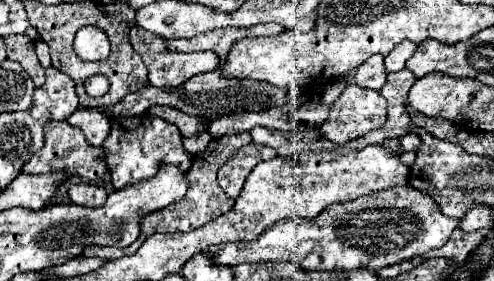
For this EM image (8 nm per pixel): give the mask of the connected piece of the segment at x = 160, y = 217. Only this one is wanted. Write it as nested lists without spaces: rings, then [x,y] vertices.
[[[240,132],[240,134],[230,134],[230,136],[222,136],[222,138],[212,138],[212,142],[208,144],[208,148],[204,152],[200,152],[194,162],[192,162],[192,170],[188,172],[188,180],[190,180],[190,186],[188,186],[188,192],[182,200],[158,210],[158,212],[152,212],[148,214],[144,220],[142,220],[142,234],[140,238],[130,244],[128,248],[102,248],[102,246],[90,246],[84,250],[84,256],[100,256],[100,258],[120,258],[120,256],[128,256],[128,254],[134,254],[142,242],[156,234],[156,232],[190,232],[194,228],[200,228],[204,224],[208,224],[210,220],[218,218],[220,214],[232,210],[234,206],[234,200],[228,198],[228,194],[224,194],[224,190],[218,186],[216,182],[216,174],[220,170],[220,166],[234,156],[236,150],[240,150],[244,144],[252,142],[250,138],[250,132]]]

